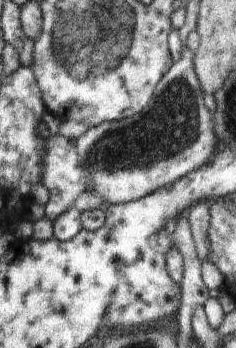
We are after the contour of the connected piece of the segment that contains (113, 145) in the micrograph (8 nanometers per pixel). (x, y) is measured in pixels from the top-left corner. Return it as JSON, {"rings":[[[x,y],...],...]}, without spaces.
{"rings":[[[182,48],[182,58],[158,82],[145,110],[123,120],[90,127],[76,139],[75,146],[78,162],[82,162],[90,178],[88,191],[104,198],[109,205],[143,200],[210,162],[216,150],[214,120],[206,109],[194,70],[193,50]]]}

